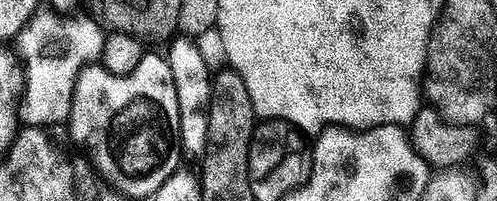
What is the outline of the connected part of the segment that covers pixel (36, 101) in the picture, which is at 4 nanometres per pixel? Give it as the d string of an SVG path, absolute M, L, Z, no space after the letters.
M76 16L76 26L60 26L60 30L72 30L72 34L76 34L72 50L56 50L56 46L48 46L52 54L34 52L27 55L26 87L22 104L22 118L27 125L52 128L55 122L67 123L78 76L84 67L99 63L104 53L105 31L95 17L87 17Z

